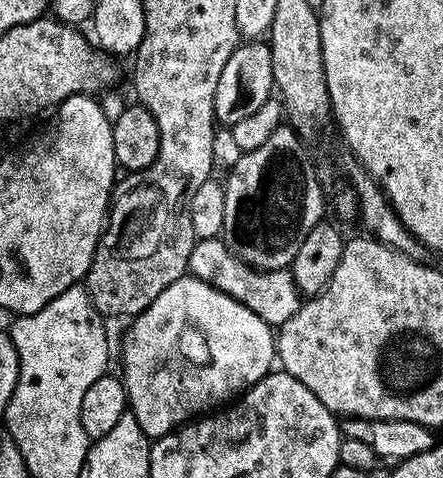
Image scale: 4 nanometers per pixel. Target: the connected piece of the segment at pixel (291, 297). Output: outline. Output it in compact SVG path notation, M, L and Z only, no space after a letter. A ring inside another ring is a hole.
M221 238L195 239L188 272L189 275L216 286L216 290L236 298L244 306L248 306L252 314L256 314L265 324L271 326L281 326L284 322L288 322L288 318L292 318L292 314L296 314L304 303L304 297L298 291L289 268L282 268L279 272L264 272L261 268L252 268L249 264L245 264Z

